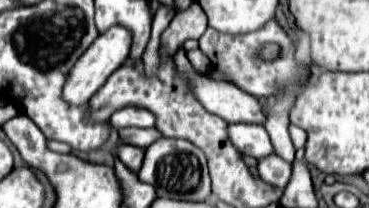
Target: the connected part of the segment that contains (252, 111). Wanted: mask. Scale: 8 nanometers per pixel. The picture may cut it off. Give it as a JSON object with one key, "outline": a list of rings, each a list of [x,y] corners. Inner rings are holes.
{"outline":[[[183,47],[175,53],[175,63],[191,77],[193,93],[197,93],[199,103],[209,113],[223,117],[227,123],[249,123],[249,125],[265,123],[267,117],[257,97],[245,93],[243,89],[227,81],[211,81],[207,75],[195,73],[189,59],[185,57]]]}

